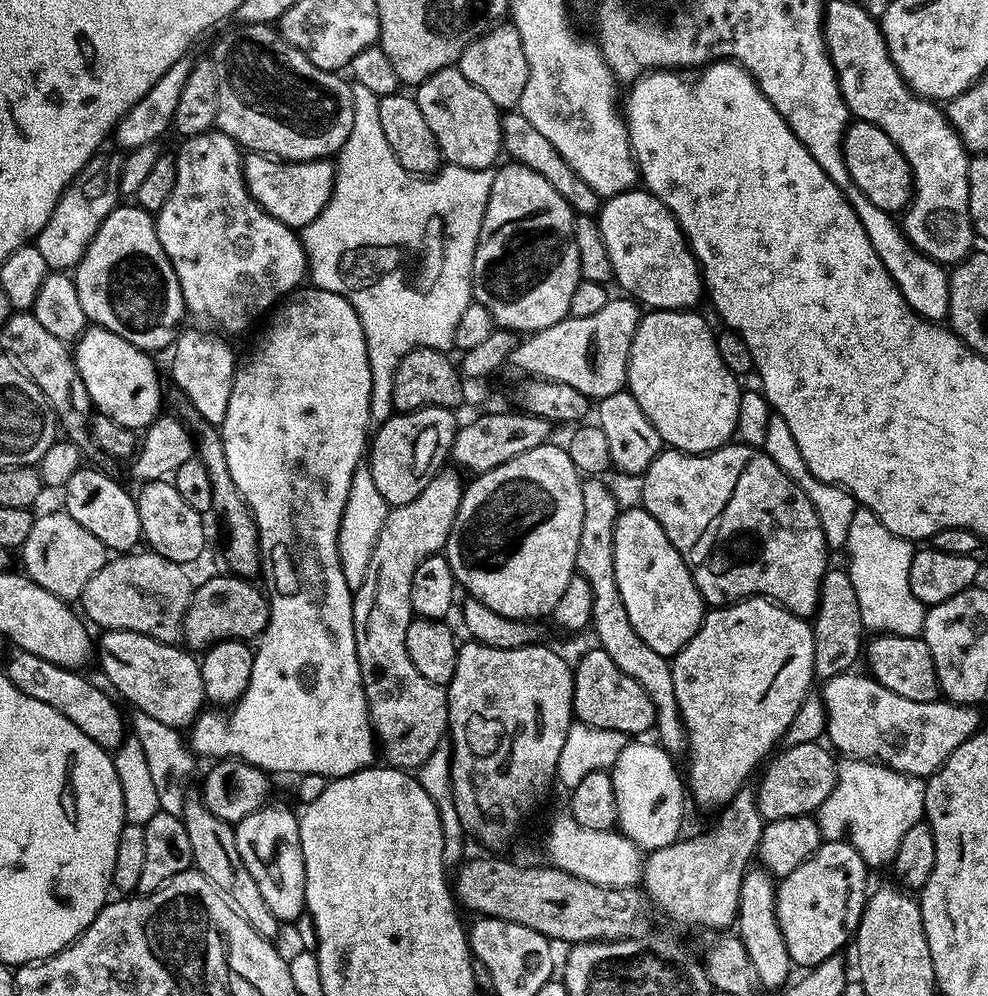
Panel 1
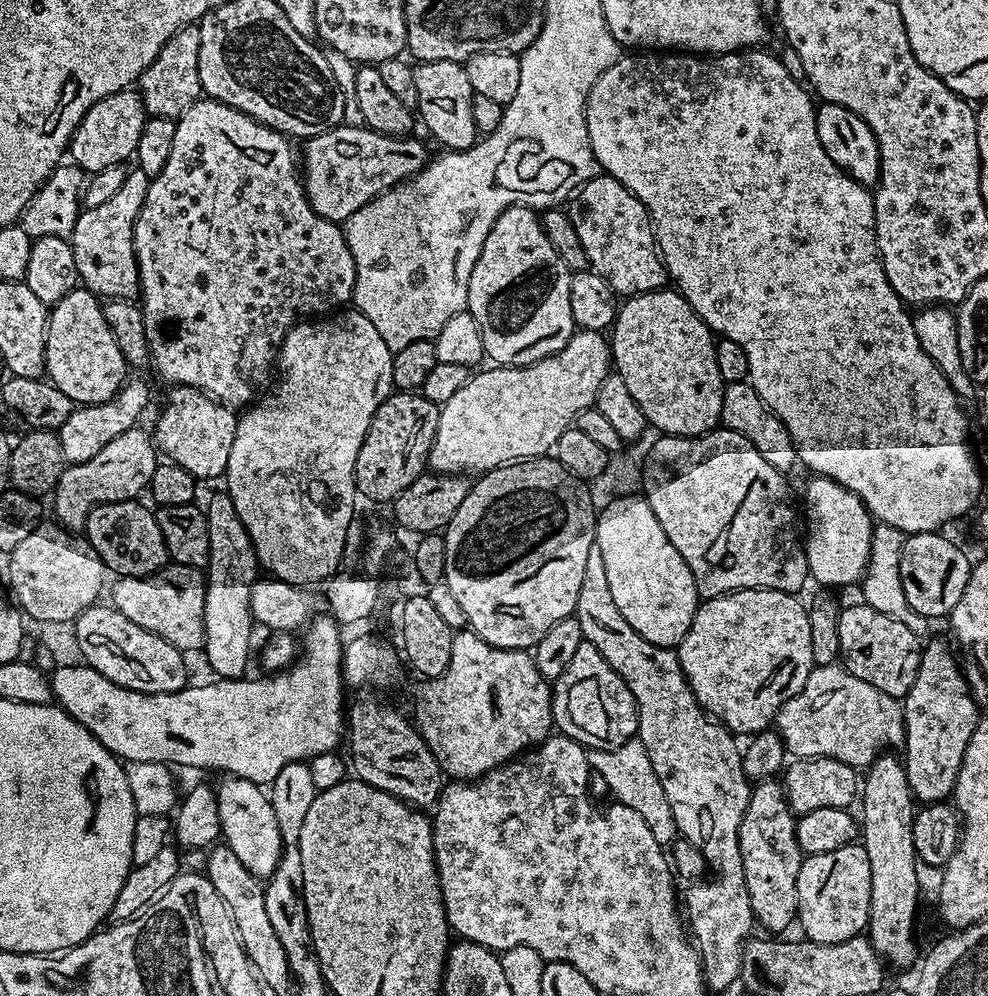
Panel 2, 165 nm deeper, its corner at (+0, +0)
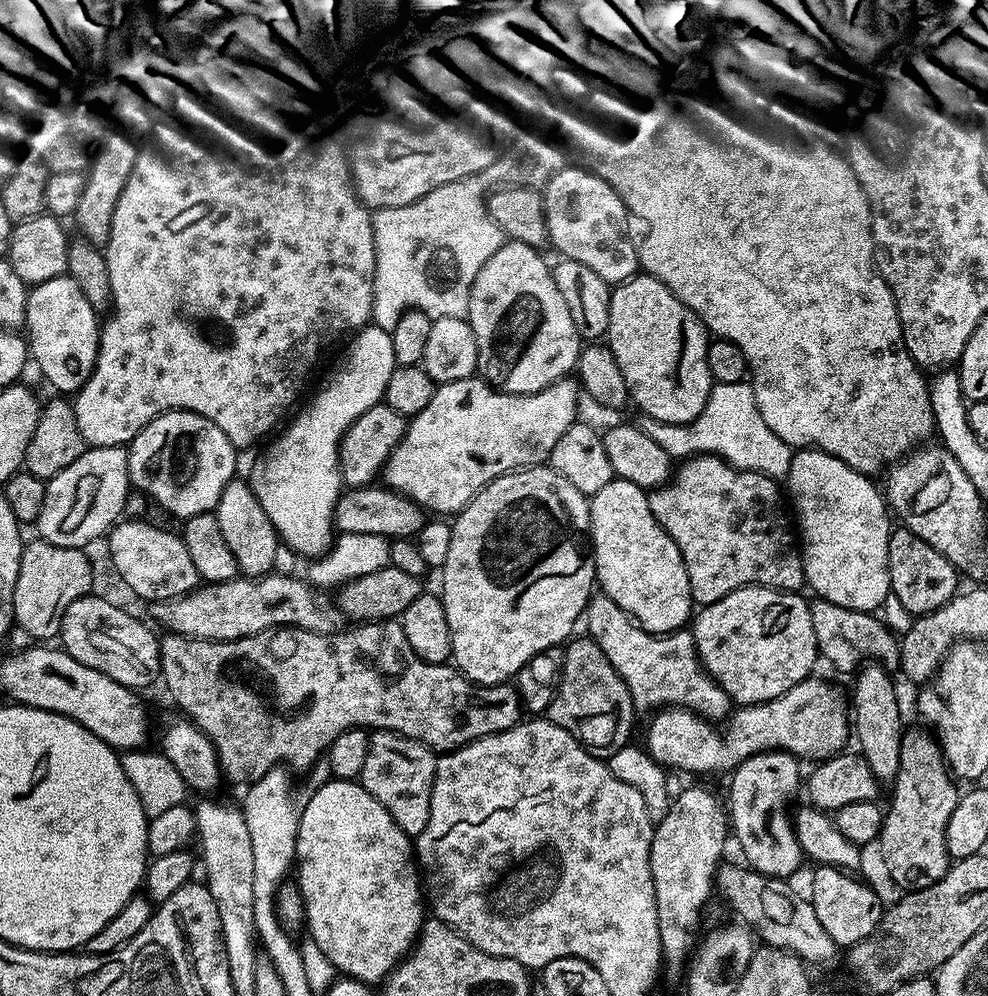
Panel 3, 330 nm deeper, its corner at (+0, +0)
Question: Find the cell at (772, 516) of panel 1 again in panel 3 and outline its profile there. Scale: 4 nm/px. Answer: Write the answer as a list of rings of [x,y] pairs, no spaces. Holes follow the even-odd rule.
[[[694,456],[681,464],[684,465],[675,469],[671,479],[648,492],[648,501],[654,518],[658,518],[662,530],[670,534],[682,554],[693,601],[700,606],[713,604],[735,588],[744,588],[747,584],[778,588],[781,592],[803,589],[806,584],[804,557],[794,543],[793,529],[792,532],[788,529],[788,516],[784,513],[786,500],[781,485],[761,472],[736,468],[720,456]]]

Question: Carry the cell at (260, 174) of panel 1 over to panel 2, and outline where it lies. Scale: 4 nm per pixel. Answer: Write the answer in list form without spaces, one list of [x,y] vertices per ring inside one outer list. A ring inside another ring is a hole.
[[[345,123],[317,136],[307,137],[303,141],[304,152],[302,148],[302,179],[310,206],[322,218],[343,222],[349,220],[358,210],[362,210],[362,206],[369,204],[374,197],[403,184],[405,180],[411,180],[417,172],[424,169],[430,159],[427,146],[420,140],[412,139],[384,136],[373,128]]]

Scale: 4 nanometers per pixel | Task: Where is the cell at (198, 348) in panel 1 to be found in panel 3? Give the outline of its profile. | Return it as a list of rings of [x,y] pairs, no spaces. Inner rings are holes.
[[[164,412],[156,416],[140,433],[127,445],[128,450],[128,482],[133,489],[141,488],[150,499],[156,500],[160,508],[165,508],[172,516],[180,516],[181,521],[190,519],[194,514],[213,511],[222,494],[222,490],[237,475],[236,449],[202,414],[197,412]]]

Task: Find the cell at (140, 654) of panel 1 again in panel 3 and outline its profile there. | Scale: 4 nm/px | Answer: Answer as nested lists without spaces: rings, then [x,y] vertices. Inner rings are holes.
[[[97,594],[79,596],[66,610],[60,627],[59,643],[82,666],[90,666],[133,690],[161,679],[160,640],[136,616],[103,600]]]

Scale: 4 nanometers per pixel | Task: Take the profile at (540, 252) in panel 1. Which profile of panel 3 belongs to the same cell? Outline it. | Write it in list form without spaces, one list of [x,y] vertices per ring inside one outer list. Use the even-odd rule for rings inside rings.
[[[508,240],[499,250],[489,258],[486,266],[476,275],[472,283],[470,292],[470,302],[468,303],[467,319],[474,330],[474,338],[478,342],[478,362],[476,363],[479,375],[487,380],[493,388],[510,394],[534,394],[541,392],[546,386],[554,382],[565,379],[575,369],[576,364],[580,361],[580,350],[582,341],[578,330],[574,326],[574,318],[570,318],[570,306],[566,306],[566,298],[562,298],[562,293],[558,291],[558,286],[552,277],[552,269],[549,261],[544,261],[539,251],[530,246],[526,246],[517,240]]]

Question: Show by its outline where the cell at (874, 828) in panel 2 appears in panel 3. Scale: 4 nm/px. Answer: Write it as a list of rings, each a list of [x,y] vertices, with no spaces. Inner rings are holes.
[[[868,662],[855,673],[856,689],[850,692],[850,724],[854,729],[854,740],[860,743],[859,755],[870,766],[874,778],[881,782],[895,781],[898,774],[898,766],[902,758],[902,738],[906,731],[906,725],[900,721],[900,696],[896,693],[896,684],[892,681],[893,673],[884,665]]]

